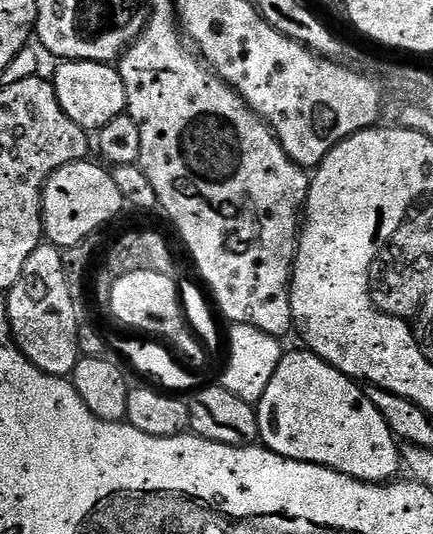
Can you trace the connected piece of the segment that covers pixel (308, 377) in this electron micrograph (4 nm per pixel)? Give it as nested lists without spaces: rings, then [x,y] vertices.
[[[287,350],[283,354],[280,365],[276,365],[276,373],[272,373],[272,381],[268,381],[268,389],[264,389],[256,404],[261,446],[280,457],[327,467],[365,483],[391,482],[397,476],[394,474],[397,473],[398,466],[403,466],[404,459],[400,453],[398,456],[399,440],[390,431],[380,411],[355,380],[328,365],[313,351],[301,350]]]

